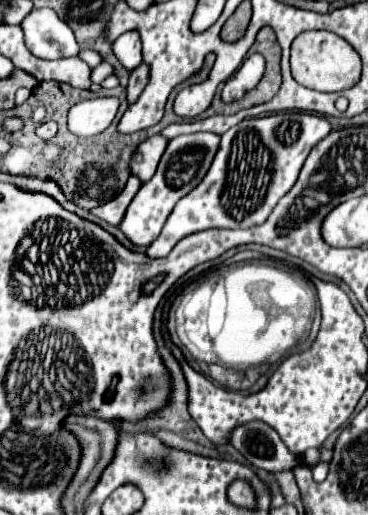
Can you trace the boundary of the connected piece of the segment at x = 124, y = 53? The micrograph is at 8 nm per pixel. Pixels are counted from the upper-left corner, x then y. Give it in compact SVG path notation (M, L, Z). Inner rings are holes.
M137 30L131 32L123 32L115 42L113 42L113 50L117 54L117 58L121 60L121 64L125 68L137 68L137 64L141 64L141 38Z

